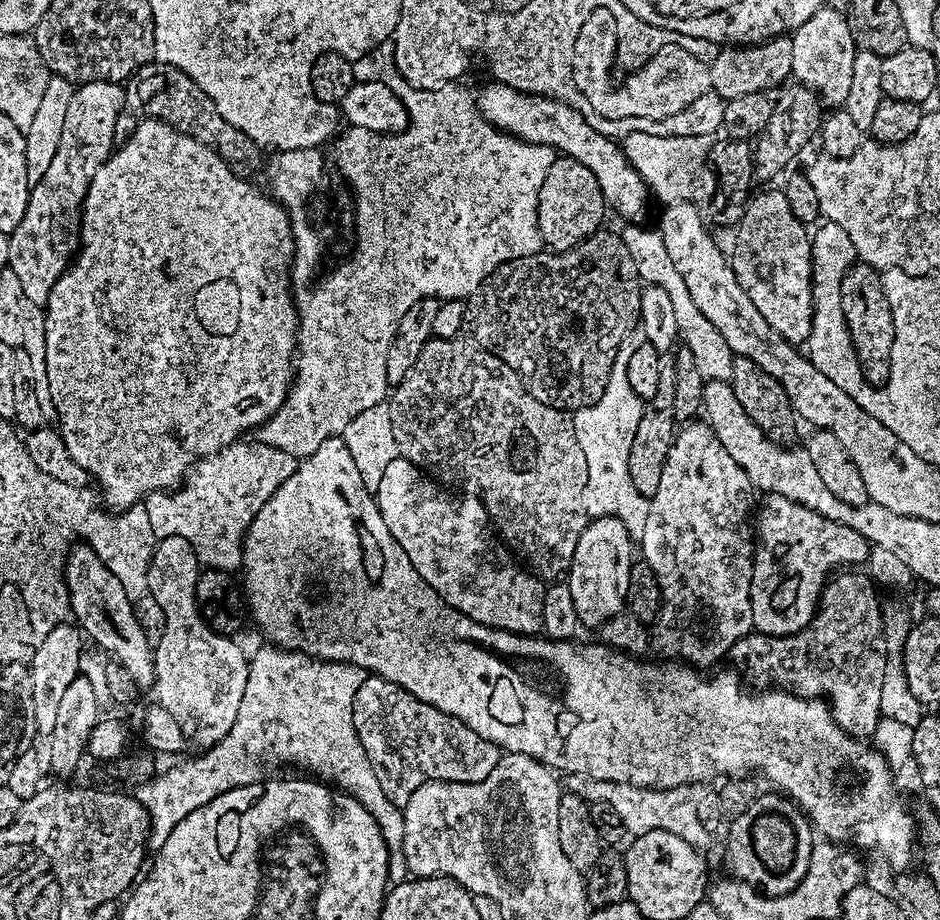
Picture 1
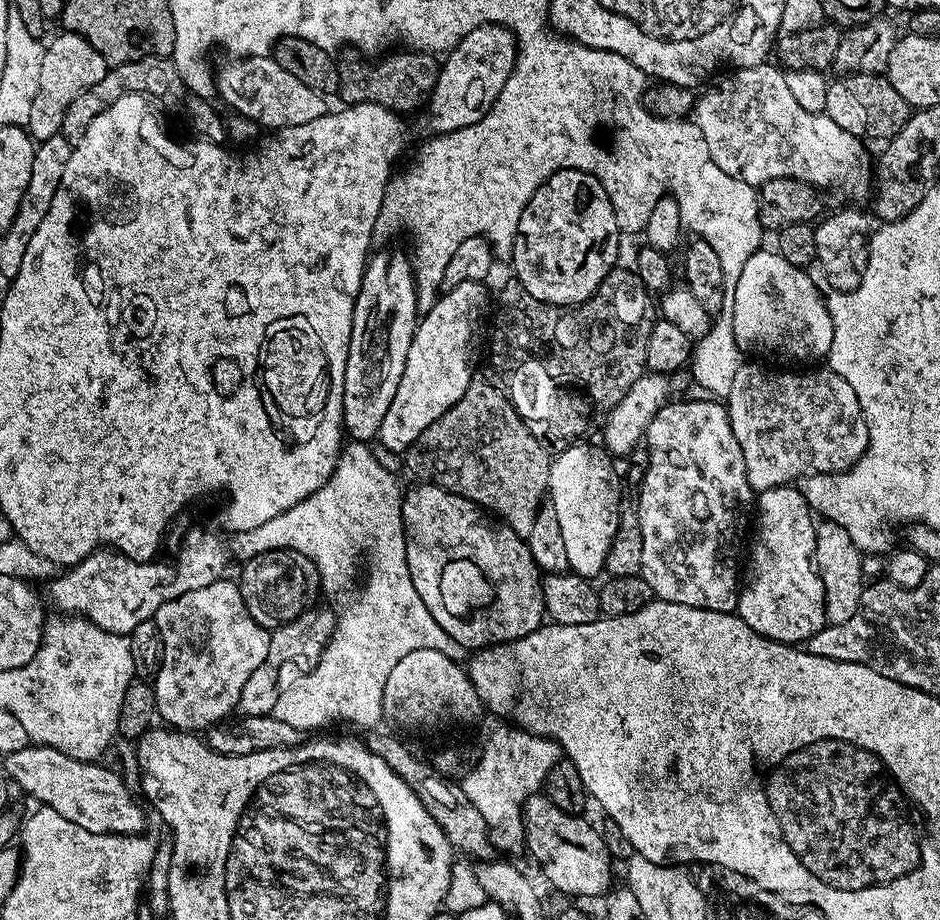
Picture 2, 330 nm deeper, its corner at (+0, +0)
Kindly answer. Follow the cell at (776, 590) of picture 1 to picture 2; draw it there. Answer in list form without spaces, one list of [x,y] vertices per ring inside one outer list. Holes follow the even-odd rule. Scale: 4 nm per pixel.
[[[781,486],[759,493],[760,525],[756,528],[756,545],[752,548],[752,557],[746,560],[746,575],[742,580],[740,601],[736,612],[760,636],[767,640],[777,640],[780,644],[803,645],[814,634],[825,628],[826,594],[818,570],[816,557],[816,526],[814,513],[809,508],[803,491],[796,486]]]

